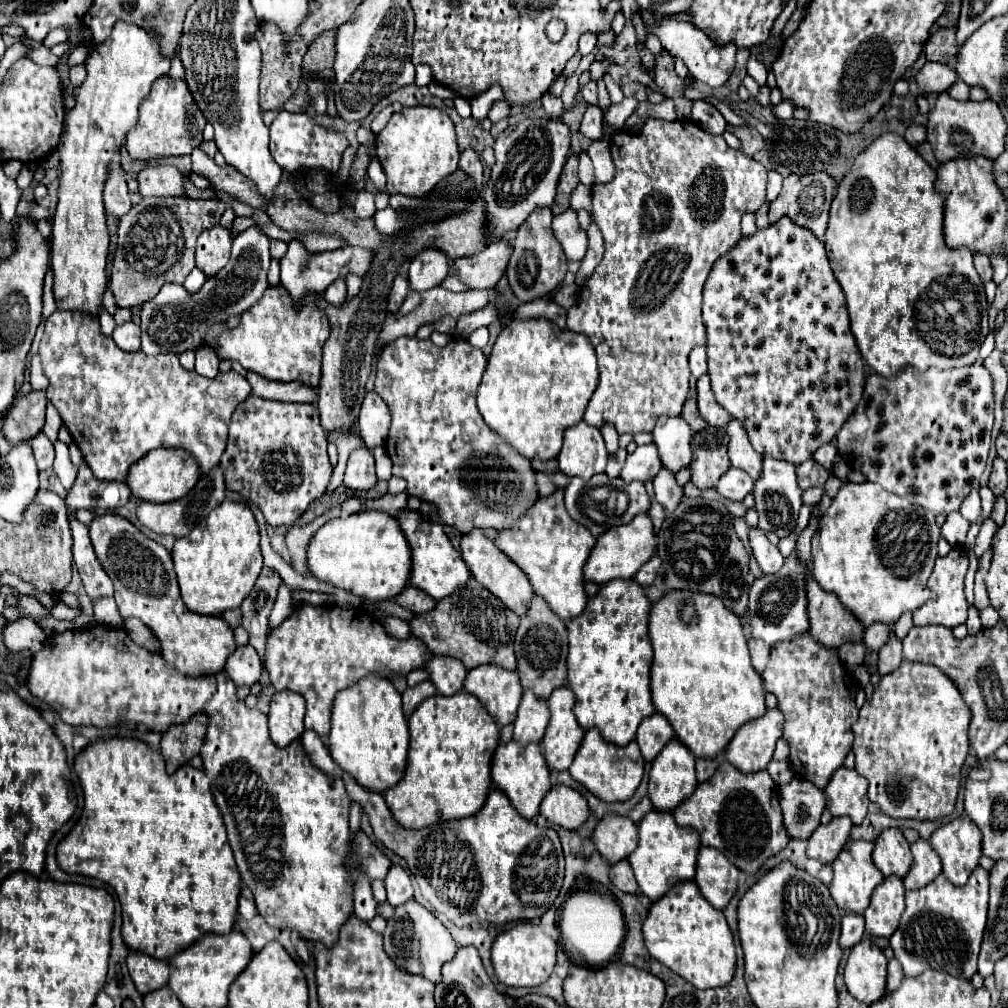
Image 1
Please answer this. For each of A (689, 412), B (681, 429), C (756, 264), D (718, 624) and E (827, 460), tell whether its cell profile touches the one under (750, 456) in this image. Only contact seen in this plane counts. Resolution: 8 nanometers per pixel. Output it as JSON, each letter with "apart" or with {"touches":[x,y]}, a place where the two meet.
{"A":"apart","B":"apart","C":{"touches":[748,437]},"D":"apart","E":"apart"}

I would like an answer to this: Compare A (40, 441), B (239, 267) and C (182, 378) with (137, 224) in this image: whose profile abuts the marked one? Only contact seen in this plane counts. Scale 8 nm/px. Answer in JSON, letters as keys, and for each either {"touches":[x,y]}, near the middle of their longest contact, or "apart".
{"A":"apart","B":{"touches":[160,289]},"C":"apart"}

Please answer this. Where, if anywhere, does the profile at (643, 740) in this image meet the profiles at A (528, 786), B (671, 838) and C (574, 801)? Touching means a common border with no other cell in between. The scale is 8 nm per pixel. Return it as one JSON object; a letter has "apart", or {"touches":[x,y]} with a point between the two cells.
{"A":"apart","B":"apart","C":"apart"}

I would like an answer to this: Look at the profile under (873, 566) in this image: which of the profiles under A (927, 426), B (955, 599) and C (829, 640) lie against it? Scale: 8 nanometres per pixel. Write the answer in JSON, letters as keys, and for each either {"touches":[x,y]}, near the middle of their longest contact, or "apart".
{"A":{"touches":[902,496]},"B":{"touches":[927,587]},"C":{"touches":[837,599]}}

